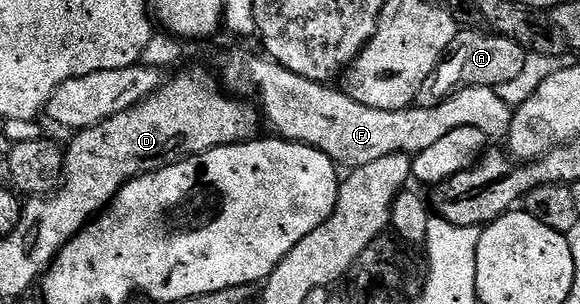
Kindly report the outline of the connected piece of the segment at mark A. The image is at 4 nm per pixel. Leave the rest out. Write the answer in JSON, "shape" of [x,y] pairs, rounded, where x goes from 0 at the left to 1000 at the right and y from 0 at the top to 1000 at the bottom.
{"shape":[[[800,89],[788,105],[779,158],[772,164],[759,217],[752,224],[750,250],[766,253],[766,306],[784,309],[788,299],[838,286],[857,293],[866,273],[879,273],[907,220],[910,164],[903,161],[886,128],[860,122],[857,109],[833,102],[821,89]]]}

